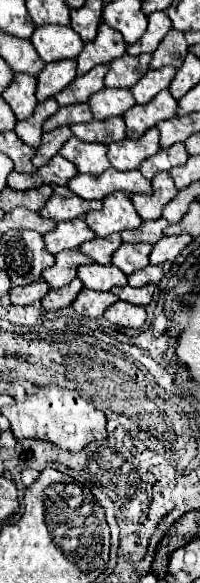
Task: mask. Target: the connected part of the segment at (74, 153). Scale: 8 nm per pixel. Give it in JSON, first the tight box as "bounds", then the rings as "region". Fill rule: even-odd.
{"bounds":[59,138,111,174],"region":[[[77,138],[65,142],[59,152],[63,158],[73,162],[79,172],[87,174],[103,174],[111,164],[107,160],[107,146],[105,144],[87,144]]]}

